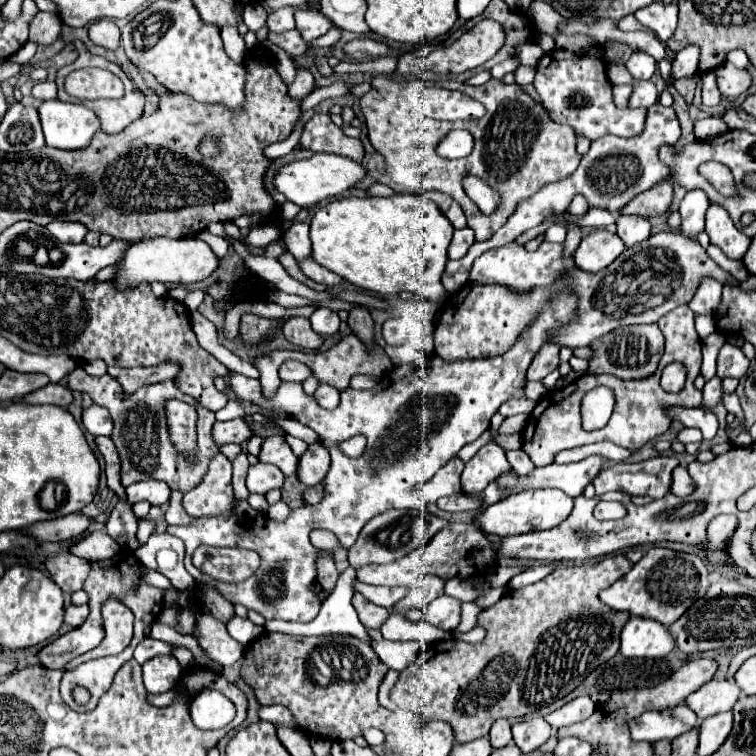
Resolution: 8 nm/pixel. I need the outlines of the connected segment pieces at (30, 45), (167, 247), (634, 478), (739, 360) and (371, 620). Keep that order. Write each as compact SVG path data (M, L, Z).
M28 41L23 47L21 47L21 49L19 49L19 53L15 53L13 57L9 57L9 61L17 61L17 63L21 63L21 65L29 63L34 57L37 47L38 44Z
M157 237L157 239L143 239L139 243L135 243L131 249L127 249L125 259L117 263L119 265L119 273L117 273L117 287L119 289L127 289L127 287L135 287L141 281L153 283L153 281L161 281L161 283L199 283L203 279L207 279L217 267L219 267L219 259L217 255L211 251L211 247L207 243L203 243L201 239L195 237L187 237L187 239L167 239L167 237Z
M659 455L641 463L613 463L605 467L593 485L597 495L607 491L623 491L629 495L665 497L671 491L671 473L679 465L675 455Z
M723 345L717 357L717 377L737 377L741 379L749 369L749 359L735 345Z
M355 593L351 603L353 603L355 611L359 613L359 619L365 625L365 629L379 629L385 623L385 619L389 617L389 611L385 607L379 607L379 605L367 601L361 593Z

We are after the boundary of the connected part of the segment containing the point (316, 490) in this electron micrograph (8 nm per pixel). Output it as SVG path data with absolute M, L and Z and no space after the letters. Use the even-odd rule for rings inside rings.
M319 483L319 485L315 485L315 487L311 487L311 489L307 489L305 493L303 493L303 499L305 499L305 503L311 503L311 505L315 505L315 503L319 503L321 499L323 499L323 485Z

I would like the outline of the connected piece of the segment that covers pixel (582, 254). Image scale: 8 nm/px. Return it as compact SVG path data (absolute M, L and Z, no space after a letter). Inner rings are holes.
M605 229L593 231L581 239L581 243L573 255L573 261L579 269L597 273L597 271L605 269L607 265L611 265L623 253L623 249L625 249L625 245L617 235L611 235Z

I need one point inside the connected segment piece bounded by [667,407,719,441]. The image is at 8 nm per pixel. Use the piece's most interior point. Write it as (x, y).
(705, 420)

